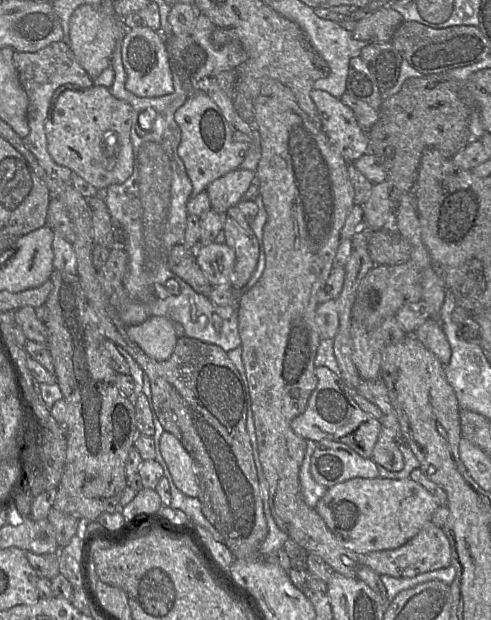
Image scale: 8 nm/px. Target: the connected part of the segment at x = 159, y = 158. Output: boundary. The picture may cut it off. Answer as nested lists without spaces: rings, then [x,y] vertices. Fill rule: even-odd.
[[[123,19],[118,20],[119,38],[111,59],[114,80],[108,88],[110,94],[126,101],[132,107],[131,143],[133,149],[133,173],[122,184],[112,184],[104,192],[104,202],[114,224],[119,224],[127,233],[125,251],[128,254],[128,269],[123,285],[131,299],[151,308],[151,316],[163,316],[183,326],[183,337],[196,339],[221,347],[229,352],[241,346],[237,325],[237,308],[217,306],[208,297],[195,292],[183,279],[167,266],[170,249],[183,243],[188,217],[187,202],[192,192],[192,184],[186,174],[184,164],[177,149],[181,140],[181,130],[174,114],[189,97],[182,80],[172,73],[174,92],[161,97],[138,97],[125,88],[126,72],[121,58],[121,45],[127,27]],[[175,280],[180,288],[178,295],[159,299],[154,284],[164,284]],[[206,315],[208,323],[200,327],[197,318]]]

